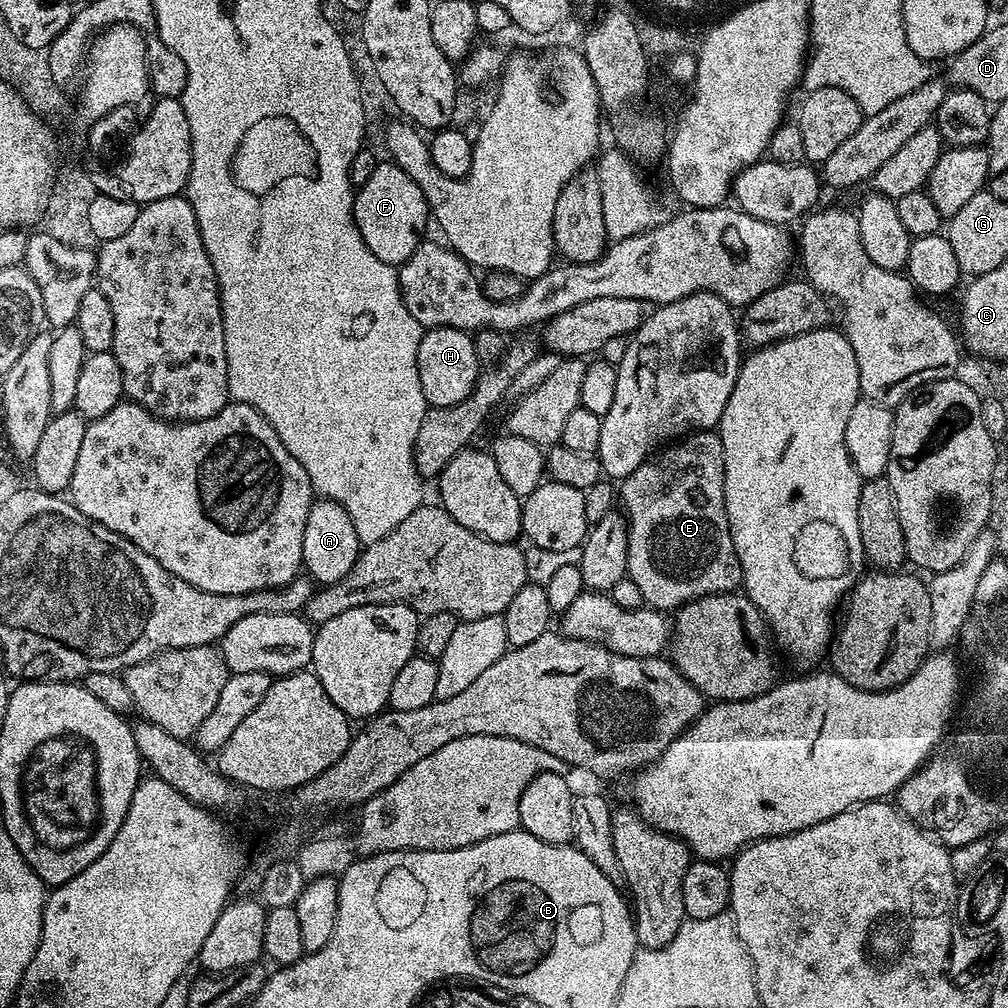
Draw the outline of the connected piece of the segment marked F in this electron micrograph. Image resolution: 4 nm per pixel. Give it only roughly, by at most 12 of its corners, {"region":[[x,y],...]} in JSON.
{"region":[[391,162],[355,189],[370,254],[393,266],[425,239],[428,203]]}

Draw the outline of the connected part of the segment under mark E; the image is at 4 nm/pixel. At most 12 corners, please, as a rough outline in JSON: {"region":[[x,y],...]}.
{"region":[[715,431],[618,488],[649,608],[736,592]]}

